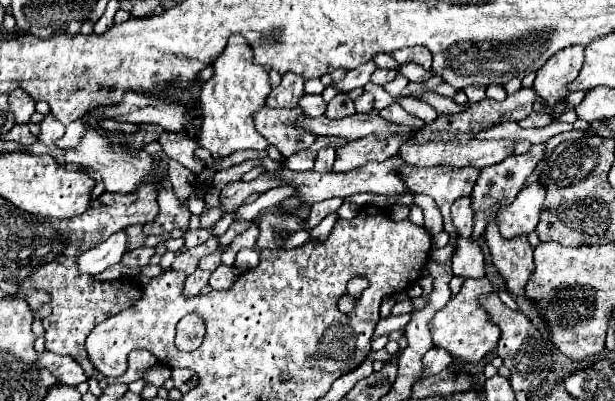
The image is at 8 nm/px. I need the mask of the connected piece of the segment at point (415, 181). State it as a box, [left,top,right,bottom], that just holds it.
[401,167,479,264]

